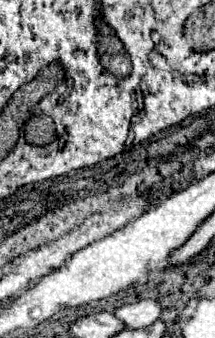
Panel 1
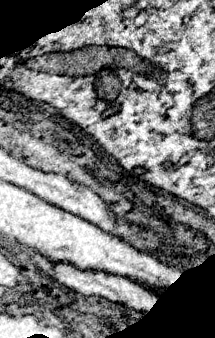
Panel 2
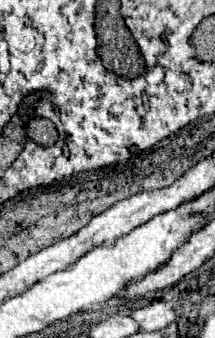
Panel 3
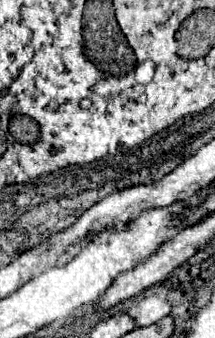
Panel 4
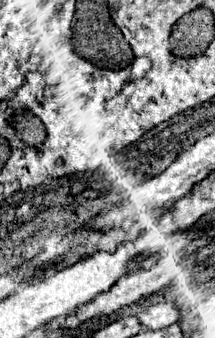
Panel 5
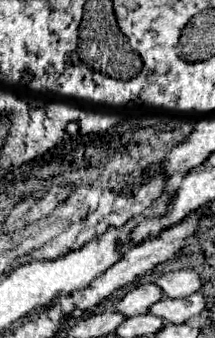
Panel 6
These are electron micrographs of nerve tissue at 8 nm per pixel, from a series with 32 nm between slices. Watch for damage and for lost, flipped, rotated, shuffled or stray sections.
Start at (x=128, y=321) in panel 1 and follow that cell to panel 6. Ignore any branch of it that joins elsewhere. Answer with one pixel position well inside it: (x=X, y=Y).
(x=181, y=284)

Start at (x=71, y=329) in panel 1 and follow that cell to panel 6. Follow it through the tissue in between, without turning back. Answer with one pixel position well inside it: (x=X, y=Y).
(x=136, y=302)

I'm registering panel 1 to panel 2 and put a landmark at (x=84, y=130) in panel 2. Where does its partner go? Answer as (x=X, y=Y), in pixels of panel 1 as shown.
(x=60, y=175)

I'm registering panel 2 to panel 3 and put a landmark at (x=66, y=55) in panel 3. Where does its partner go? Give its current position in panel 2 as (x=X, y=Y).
(x=181, y=67)

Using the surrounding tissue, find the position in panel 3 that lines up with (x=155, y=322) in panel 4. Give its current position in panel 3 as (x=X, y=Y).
(x=163, y=328)

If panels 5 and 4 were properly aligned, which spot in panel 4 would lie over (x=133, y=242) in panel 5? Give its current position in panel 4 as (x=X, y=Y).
(x=128, y=236)

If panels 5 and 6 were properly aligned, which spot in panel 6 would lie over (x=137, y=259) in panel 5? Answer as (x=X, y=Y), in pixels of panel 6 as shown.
(x=144, y=230)

